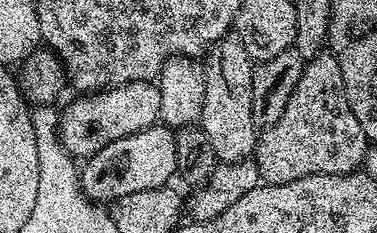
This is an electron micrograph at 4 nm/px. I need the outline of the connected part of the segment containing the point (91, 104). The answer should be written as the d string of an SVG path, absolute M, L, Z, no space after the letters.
M153 80L111 86L107 90L76 97L75 100L65 111L60 111L57 135L61 137L66 152L77 160L87 159L107 144L154 125L161 117L159 85Z

